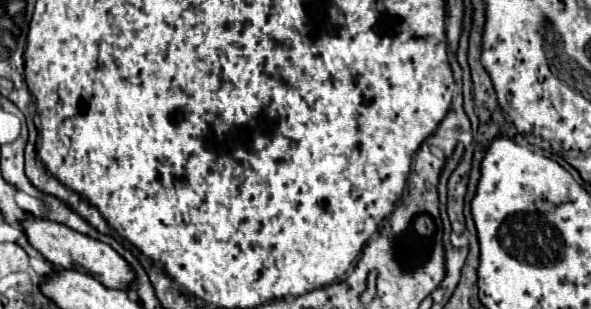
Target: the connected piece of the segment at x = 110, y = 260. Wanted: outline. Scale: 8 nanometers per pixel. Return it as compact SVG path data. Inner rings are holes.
M27 215L27 219L23 219L21 225L25 229L29 245L35 247L55 267L75 269L79 273L87 273L87 275L95 277L97 281L101 281L105 287L113 287L113 289L117 289L117 287L123 289L133 281L133 269L109 245L105 245L97 239L91 239L83 233L77 233L77 231L69 229L67 225L61 225L61 223L55 223L49 219L41 219L35 215Z

